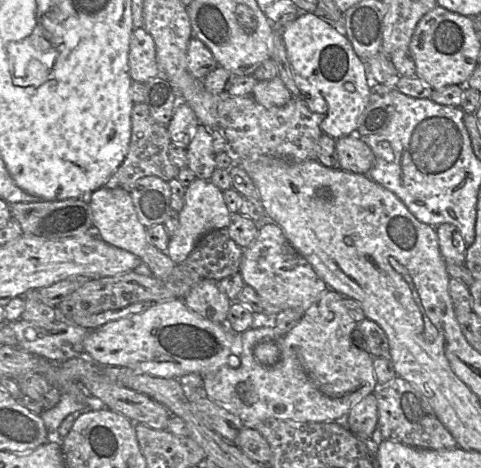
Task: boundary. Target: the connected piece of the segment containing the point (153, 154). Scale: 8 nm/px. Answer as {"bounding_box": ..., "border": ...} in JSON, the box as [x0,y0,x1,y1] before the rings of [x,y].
{"bounding_box":[104,102,179,192],"border":[[[144,102],[134,103],[131,111],[131,139],[128,153],[104,186],[109,189],[122,188],[130,192],[135,182],[145,176],[157,176],[166,182],[178,178],[179,168],[173,164],[169,157],[170,143],[167,126],[157,123],[152,118],[149,108]]]}

